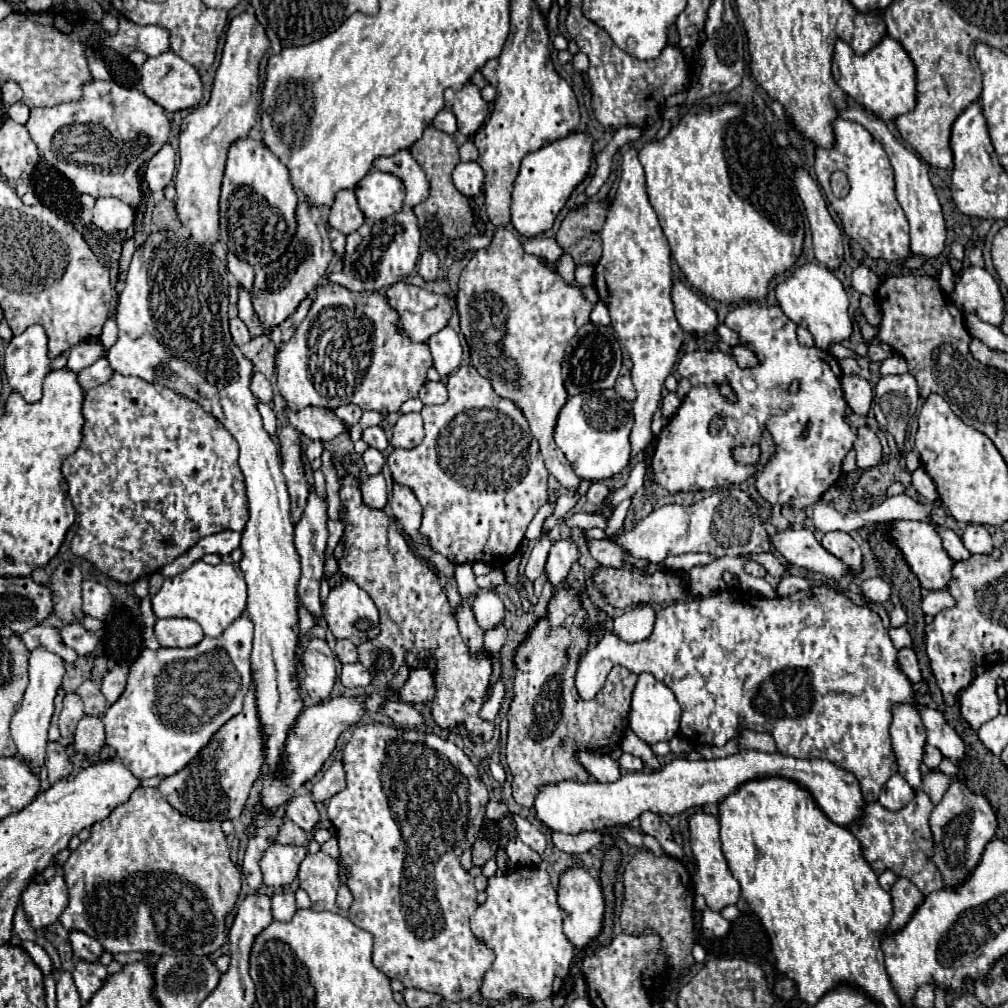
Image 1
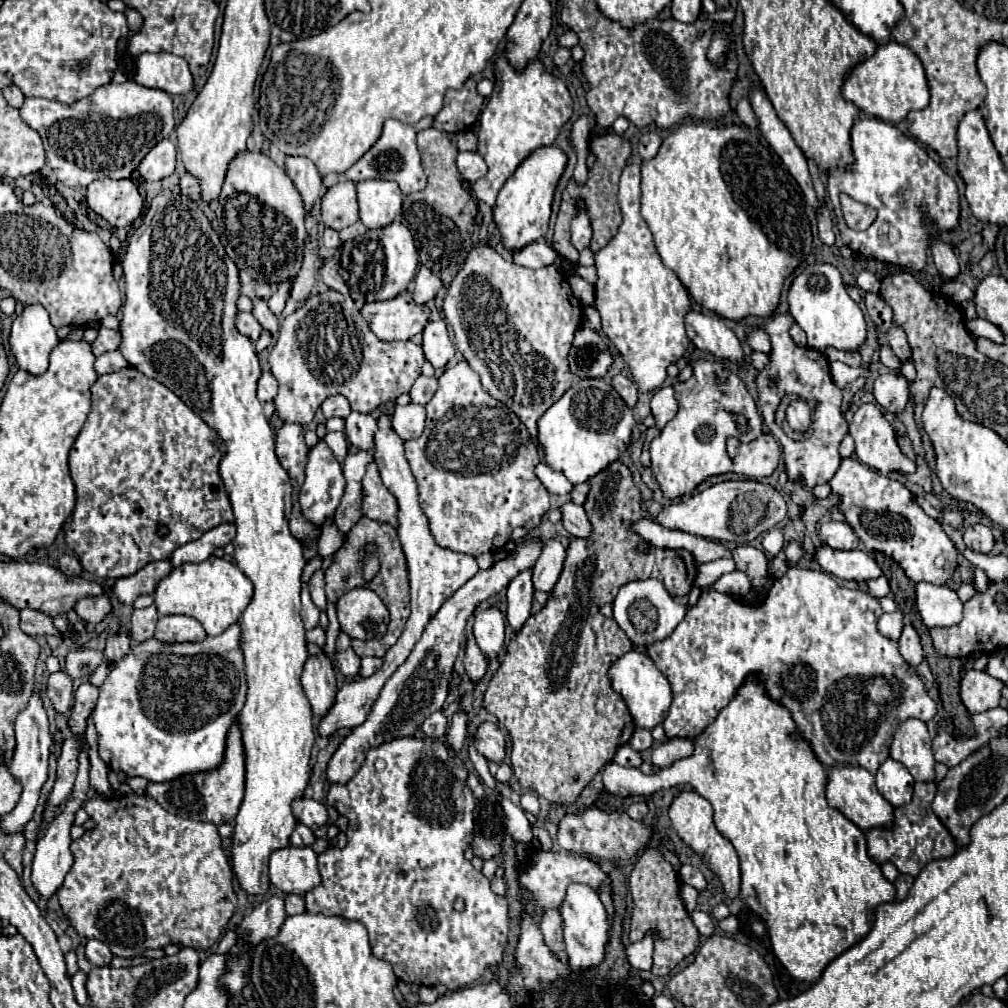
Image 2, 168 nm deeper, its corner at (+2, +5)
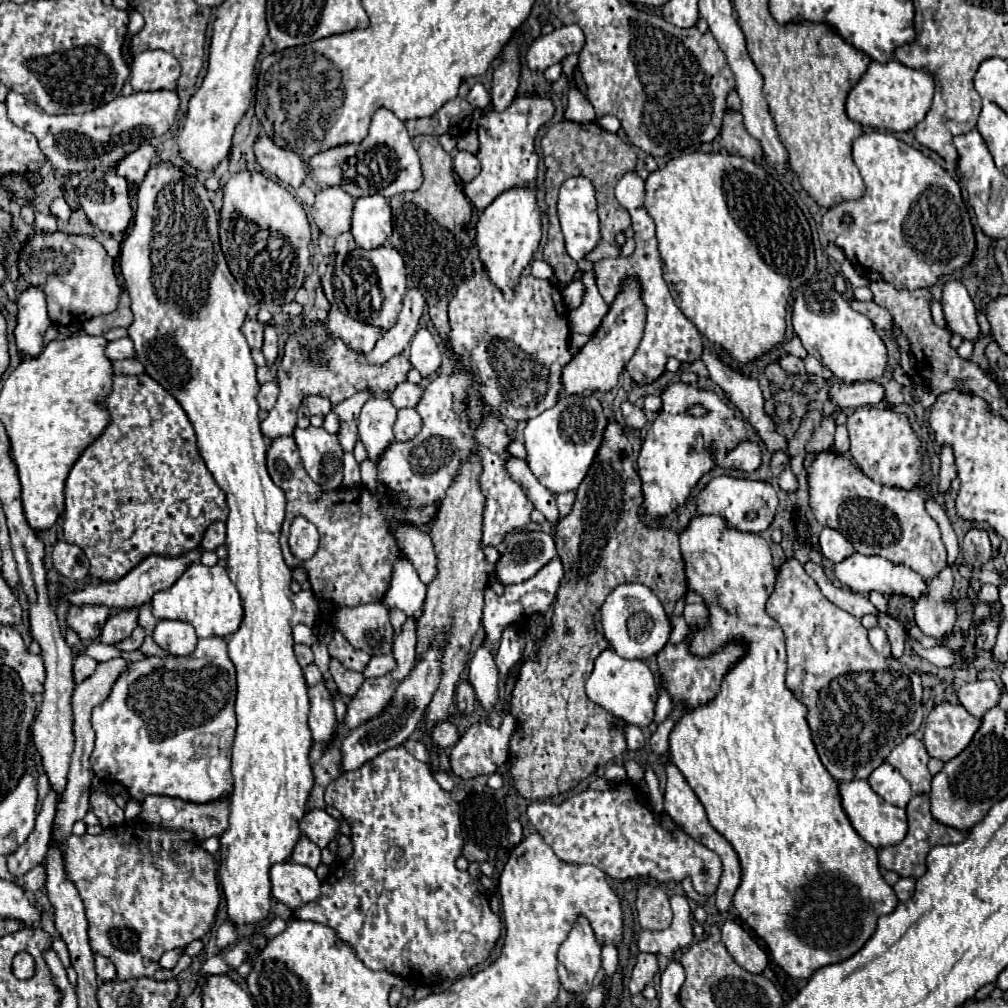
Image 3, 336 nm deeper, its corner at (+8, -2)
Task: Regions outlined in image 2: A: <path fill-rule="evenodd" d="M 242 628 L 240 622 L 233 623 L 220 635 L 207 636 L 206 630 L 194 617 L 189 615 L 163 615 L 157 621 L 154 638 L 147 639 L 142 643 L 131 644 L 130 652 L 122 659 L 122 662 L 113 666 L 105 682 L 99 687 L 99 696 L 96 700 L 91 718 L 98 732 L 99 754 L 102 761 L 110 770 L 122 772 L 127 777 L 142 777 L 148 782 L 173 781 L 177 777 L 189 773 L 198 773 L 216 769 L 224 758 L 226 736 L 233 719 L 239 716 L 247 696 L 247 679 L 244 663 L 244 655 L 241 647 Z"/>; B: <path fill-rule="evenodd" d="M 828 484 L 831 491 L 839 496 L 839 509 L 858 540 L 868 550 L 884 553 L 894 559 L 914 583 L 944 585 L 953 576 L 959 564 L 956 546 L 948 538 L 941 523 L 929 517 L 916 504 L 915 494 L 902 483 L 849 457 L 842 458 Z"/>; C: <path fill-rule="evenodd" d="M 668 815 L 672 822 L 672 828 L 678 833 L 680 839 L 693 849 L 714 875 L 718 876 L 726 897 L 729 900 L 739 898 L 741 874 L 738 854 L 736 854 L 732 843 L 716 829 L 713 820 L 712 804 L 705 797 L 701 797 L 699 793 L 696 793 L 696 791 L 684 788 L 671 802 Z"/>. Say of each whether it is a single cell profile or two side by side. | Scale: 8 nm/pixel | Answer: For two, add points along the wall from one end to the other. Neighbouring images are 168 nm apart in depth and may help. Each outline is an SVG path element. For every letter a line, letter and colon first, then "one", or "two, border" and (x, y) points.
A: two, border (207, 636), (199, 641), (168, 643), (154, 638)
B: one
C: one

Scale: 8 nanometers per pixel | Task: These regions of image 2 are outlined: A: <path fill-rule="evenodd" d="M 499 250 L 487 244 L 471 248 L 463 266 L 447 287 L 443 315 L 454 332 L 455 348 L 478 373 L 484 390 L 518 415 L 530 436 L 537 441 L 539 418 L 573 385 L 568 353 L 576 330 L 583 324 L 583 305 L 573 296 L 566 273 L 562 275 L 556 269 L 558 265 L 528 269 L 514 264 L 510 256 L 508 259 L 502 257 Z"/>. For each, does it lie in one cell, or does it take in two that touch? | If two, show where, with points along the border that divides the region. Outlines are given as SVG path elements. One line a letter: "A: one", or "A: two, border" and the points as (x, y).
A: one

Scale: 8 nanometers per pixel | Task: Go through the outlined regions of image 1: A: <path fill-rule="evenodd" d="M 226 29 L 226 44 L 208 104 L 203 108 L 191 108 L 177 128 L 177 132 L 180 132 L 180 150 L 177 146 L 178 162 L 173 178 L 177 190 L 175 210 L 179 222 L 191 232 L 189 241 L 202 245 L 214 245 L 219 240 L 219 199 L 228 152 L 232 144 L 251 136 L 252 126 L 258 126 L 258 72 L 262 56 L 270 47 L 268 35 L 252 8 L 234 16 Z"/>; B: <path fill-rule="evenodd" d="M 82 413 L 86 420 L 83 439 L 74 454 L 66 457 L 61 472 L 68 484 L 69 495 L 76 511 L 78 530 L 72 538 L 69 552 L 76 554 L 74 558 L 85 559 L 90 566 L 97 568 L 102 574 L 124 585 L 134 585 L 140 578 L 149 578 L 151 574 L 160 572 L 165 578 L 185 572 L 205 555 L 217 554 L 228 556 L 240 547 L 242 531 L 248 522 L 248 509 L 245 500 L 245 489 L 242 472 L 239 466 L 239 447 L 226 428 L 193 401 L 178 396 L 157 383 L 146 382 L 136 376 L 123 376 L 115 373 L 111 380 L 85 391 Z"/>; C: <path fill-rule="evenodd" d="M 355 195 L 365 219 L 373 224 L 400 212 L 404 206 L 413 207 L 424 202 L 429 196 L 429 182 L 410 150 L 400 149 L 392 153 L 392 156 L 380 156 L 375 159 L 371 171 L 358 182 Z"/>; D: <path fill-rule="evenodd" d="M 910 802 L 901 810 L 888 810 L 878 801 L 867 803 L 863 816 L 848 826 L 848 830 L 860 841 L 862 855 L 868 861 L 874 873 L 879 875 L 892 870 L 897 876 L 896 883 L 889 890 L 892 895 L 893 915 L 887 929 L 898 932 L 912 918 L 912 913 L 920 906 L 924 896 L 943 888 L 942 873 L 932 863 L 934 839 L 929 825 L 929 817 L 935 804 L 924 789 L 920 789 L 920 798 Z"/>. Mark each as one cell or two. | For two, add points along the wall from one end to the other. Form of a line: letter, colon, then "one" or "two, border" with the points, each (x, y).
A: one
B: two, border (240, 533), (237, 530), (224, 529), (206, 535), (159, 571)
C: two, border (371, 171), (382, 170), (392, 173), (403, 184), (403, 201), (405, 205)
D: two, border (897, 877), (906, 877), (924, 895)

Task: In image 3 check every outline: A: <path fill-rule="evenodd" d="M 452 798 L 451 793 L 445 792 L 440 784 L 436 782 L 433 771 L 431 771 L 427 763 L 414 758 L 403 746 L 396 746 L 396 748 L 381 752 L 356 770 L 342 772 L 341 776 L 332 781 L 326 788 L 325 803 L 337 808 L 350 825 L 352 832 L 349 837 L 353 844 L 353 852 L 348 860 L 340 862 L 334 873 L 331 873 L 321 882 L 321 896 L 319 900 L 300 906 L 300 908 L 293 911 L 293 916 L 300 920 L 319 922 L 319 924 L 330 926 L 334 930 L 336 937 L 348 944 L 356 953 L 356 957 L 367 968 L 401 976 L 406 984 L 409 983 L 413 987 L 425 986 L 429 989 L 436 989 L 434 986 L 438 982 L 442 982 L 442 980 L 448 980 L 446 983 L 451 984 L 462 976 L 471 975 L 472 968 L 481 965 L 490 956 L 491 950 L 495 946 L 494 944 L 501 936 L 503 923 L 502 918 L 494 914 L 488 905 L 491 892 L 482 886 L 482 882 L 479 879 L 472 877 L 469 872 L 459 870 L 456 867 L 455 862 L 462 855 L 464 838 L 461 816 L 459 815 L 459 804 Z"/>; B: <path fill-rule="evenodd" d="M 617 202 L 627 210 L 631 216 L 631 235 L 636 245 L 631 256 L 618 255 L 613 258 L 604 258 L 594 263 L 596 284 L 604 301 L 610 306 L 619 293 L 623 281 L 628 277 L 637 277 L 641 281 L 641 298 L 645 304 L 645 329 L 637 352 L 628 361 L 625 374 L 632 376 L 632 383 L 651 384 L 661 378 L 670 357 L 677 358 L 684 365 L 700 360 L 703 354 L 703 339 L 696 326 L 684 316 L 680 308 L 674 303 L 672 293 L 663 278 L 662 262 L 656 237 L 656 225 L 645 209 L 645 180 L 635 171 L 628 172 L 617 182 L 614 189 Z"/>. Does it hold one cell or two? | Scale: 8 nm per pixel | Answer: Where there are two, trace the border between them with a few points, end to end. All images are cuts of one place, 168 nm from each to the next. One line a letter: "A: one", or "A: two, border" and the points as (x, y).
A: one
B: one

